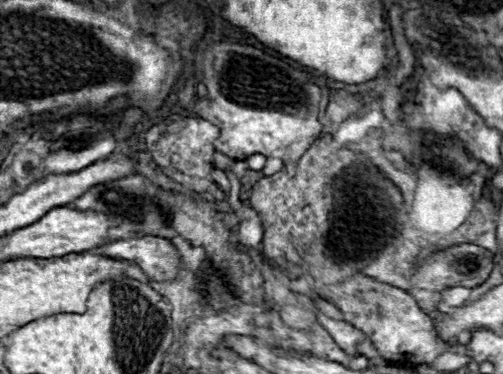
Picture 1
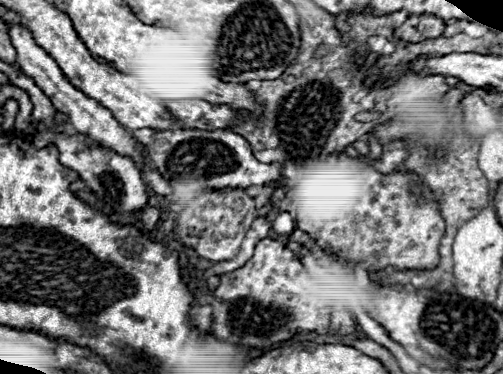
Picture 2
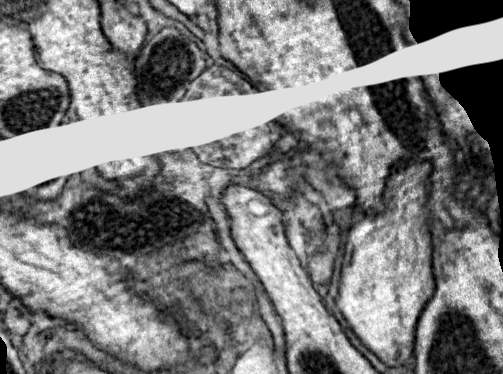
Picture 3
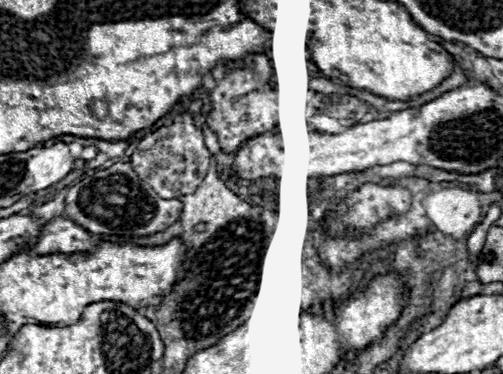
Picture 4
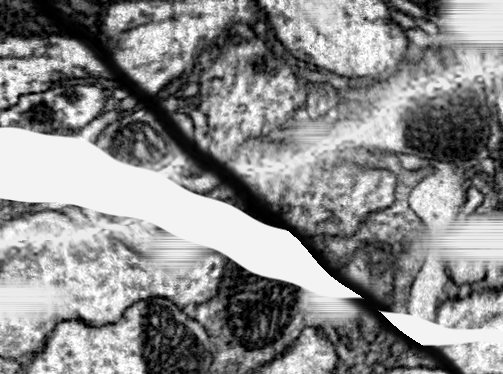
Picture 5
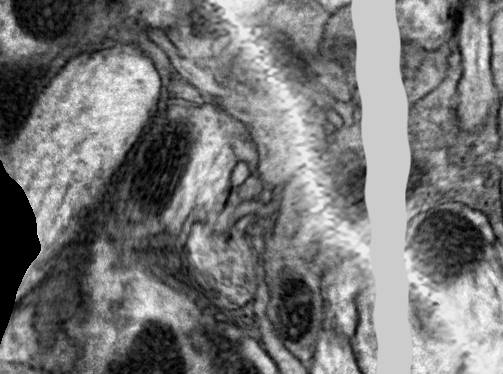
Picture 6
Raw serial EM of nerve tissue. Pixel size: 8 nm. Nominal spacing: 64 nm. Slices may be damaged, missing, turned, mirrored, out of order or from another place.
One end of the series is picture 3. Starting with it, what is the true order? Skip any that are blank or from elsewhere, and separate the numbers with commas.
3, 4, 5, 2, 6, 1

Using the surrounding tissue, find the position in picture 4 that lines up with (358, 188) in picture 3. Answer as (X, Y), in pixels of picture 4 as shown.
(257, 52)

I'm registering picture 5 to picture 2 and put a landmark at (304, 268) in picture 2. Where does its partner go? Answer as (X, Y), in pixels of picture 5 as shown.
(264, 140)

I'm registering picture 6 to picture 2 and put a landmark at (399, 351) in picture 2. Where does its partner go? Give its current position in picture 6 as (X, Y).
(170, 47)

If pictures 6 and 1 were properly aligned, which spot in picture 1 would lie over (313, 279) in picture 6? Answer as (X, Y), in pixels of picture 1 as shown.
(167, 234)

